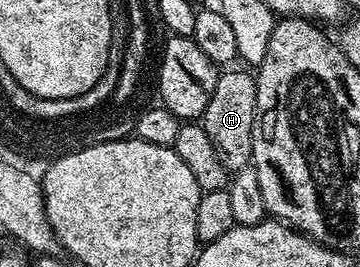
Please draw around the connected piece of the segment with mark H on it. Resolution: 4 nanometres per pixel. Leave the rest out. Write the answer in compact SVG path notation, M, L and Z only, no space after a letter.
M224 70L216 77L216 85L214 86L214 94L210 94L210 102L206 106L202 117L202 123L206 134L210 134L210 142L214 145L214 151L218 153L218 159L221 160L222 166L226 166L226 170L229 174L235 174L242 171L242 169L249 167L252 162L252 143L254 142L254 118L256 117L256 103L258 102L258 90L256 89L256 78L251 71L248 72L228 72L232 70Z

